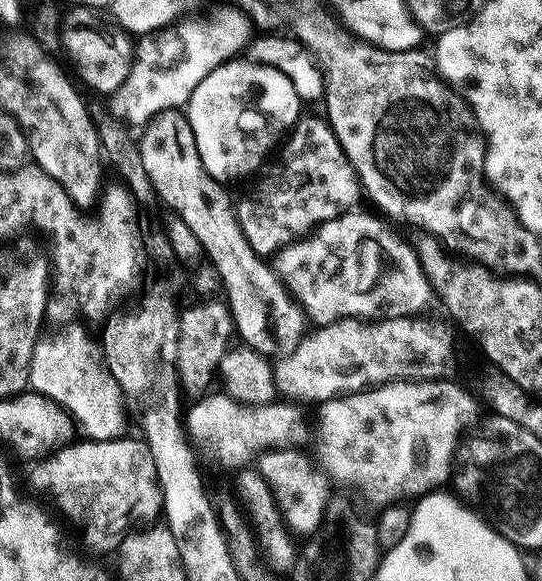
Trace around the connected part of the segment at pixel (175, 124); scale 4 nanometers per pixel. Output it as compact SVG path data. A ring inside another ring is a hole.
M176 109L176 110L167 110L161 111L153 116L147 123L145 123L141 135L139 135L139 146L141 148L141 160L143 161L143 169L147 173L147 177L151 181L151 185L153 186L154 196L158 200L162 199L163 202L166 203L167 206L170 207L172 214L181 218L183 221L187 223L188 228L191 229L191 232L195 233L197 238L199 239L199 244L202 245L202 249L204 251L204 258L208 260L210 264L213 265L214 269L217 271L219 277L221 278L221 286L223 288L223 294L225 293L227 300L227 306L229 308L229 312L232 315L233 326L235 328L236 334L240 337L241 334L241 343L244 346L249 347L253 351L257 351L258 354L266 357L280 357L284 355L288 351L295 351L296 348L300 345L300 339L306 335L307 332L307 320L305 318L305 310L302 309L300 303L297 302L296 299L292 298L289 294L287 288L285 288L285 283L280 277L278 277L276 270L272 266L269 267L264 258L256 254L253 251L251 245L248 244L247 237L244 236L243 229L240 228L240 223L237 220L237 209L234 203L234 200L229 200L229 195L224 186L218 183L217 180L212 179L207 173L207 169L203 169L203 161L199 161L199 149L195 145L195 133L191 133L191 125L189 124L189 116L186 114L184 110Z

